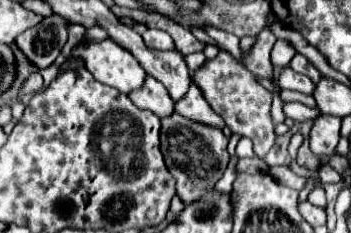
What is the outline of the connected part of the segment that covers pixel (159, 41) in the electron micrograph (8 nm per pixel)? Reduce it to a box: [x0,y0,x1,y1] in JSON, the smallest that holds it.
[143,30,175,50]

